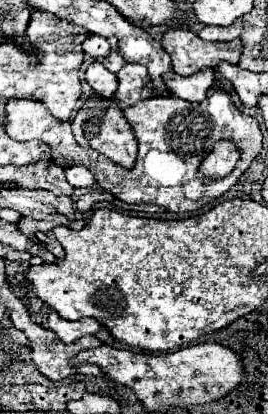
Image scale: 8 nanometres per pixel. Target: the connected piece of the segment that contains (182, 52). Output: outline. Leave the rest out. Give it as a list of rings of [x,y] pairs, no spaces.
[[[188,28],[168,30],[162,46],[172,56],[172,68],[180,76],[192,76],[194,72],[216,68],[220,62],[238,64],[242,54],[240,38],[232,42],[206,42]]]

